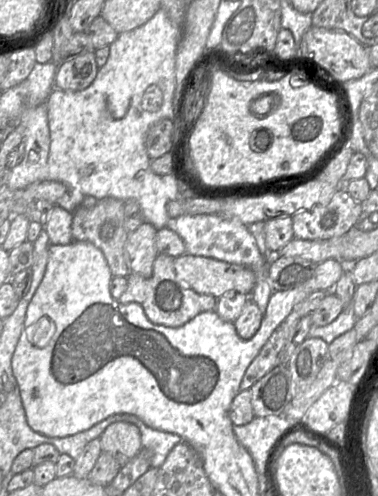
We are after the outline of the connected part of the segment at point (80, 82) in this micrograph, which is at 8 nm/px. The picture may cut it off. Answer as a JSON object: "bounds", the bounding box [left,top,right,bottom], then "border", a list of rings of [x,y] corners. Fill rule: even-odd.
{"bounds":[54,51,98,91],"border":[[[88,51],[57,68],[54,88],[64,91],[81,91],[91,85],[98,73],[95,51]]]}

